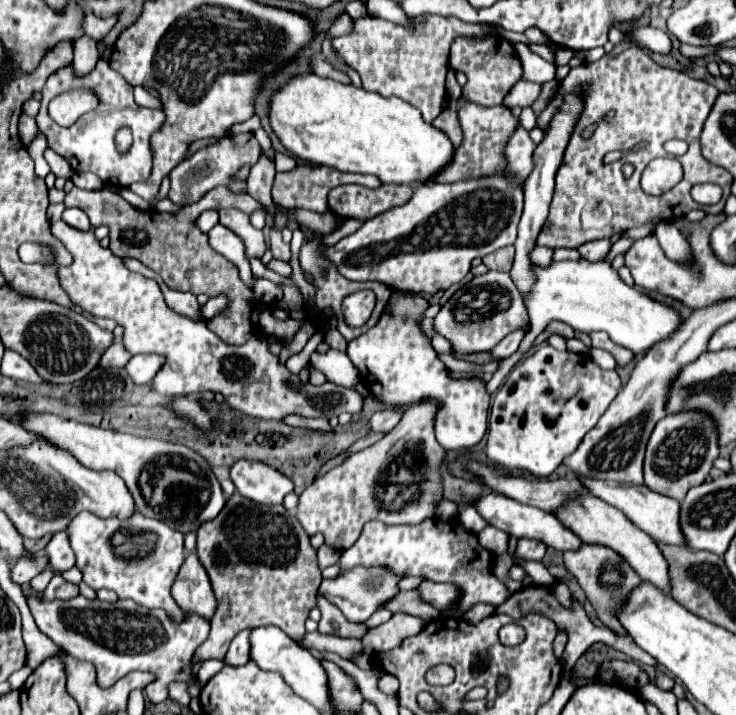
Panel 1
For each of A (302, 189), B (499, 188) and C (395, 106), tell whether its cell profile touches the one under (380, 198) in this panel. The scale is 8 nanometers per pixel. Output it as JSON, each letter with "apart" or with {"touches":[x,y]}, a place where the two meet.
{"A":{"touches":[348,183]},"B":{"touches":[390,207]},"C":{"touches":[397,185]}}

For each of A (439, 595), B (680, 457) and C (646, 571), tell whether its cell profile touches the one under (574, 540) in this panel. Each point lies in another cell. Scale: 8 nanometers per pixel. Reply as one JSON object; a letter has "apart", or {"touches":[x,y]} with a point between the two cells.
{"A":"apart","B":"apart","C":{"touches":[568,527]}}

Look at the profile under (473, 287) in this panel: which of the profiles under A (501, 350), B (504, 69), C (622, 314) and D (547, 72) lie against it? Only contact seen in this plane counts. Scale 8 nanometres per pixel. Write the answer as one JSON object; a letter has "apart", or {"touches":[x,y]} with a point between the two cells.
{"A":{"touches":[506,335]},"B":"apart","C":{"touches":[526,312]},"D":"apart"}

